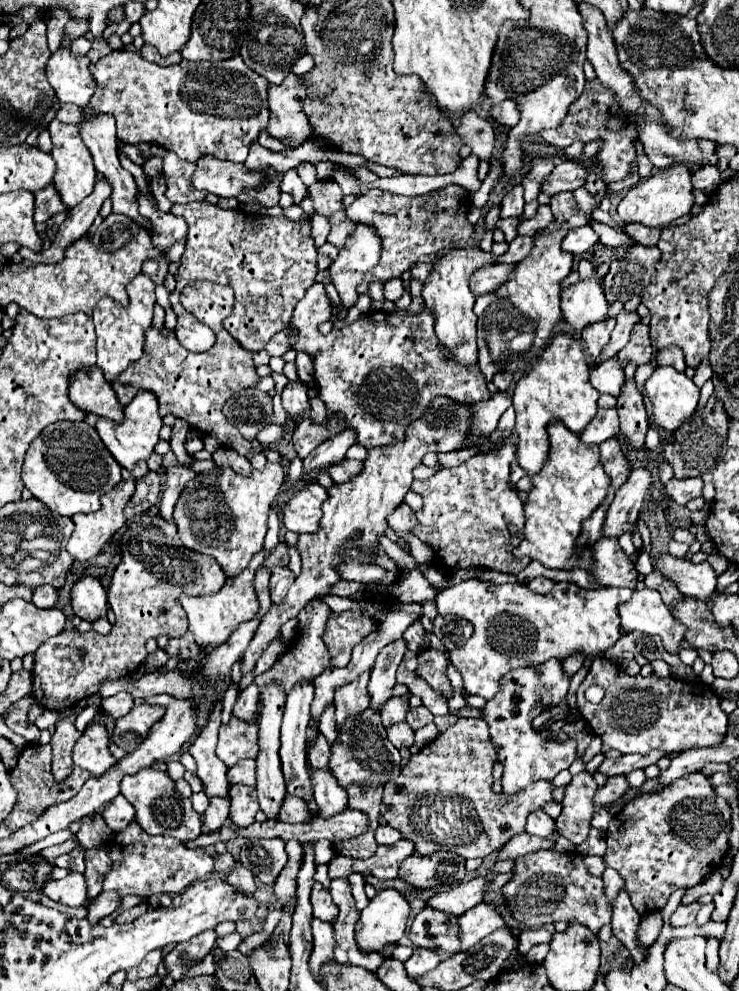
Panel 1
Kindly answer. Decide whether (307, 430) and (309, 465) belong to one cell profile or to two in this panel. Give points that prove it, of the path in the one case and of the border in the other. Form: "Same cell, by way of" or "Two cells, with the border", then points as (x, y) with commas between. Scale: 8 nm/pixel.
Two cells, with the border (303, 460), (315, 448), (318, 448), (318, 445), (326, 442), (336, 433), (341, 433), (345, 426)

